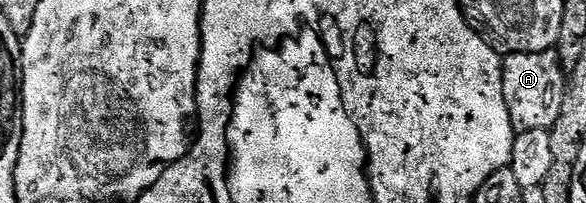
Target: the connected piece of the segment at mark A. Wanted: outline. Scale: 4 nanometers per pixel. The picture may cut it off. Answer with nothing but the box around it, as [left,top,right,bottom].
[503,49,567,133]

